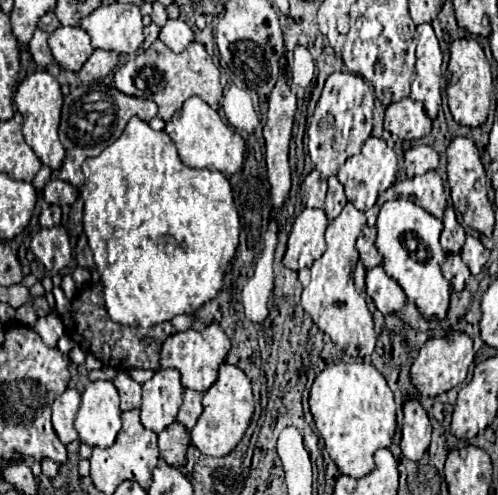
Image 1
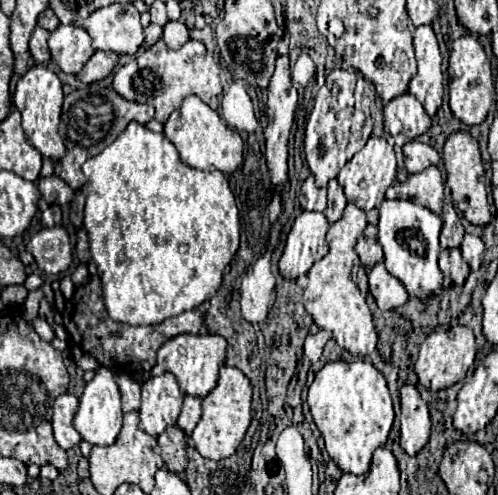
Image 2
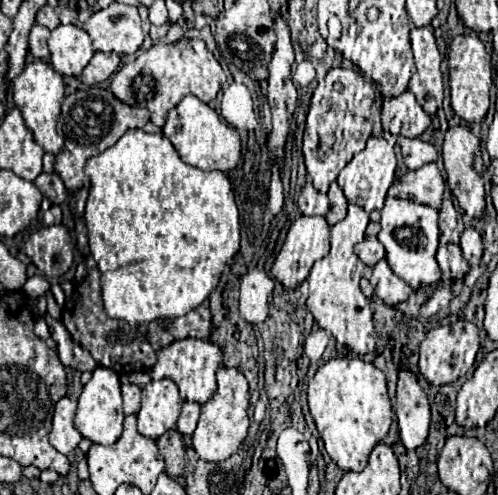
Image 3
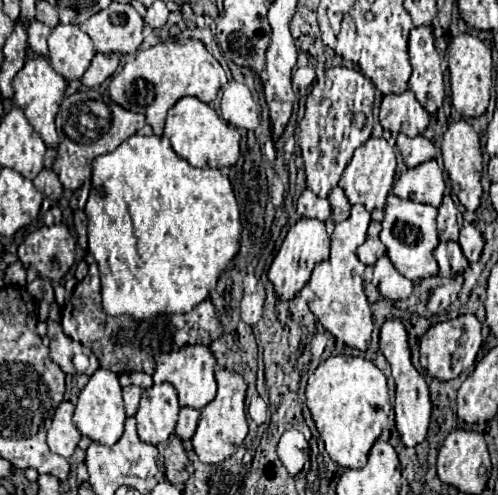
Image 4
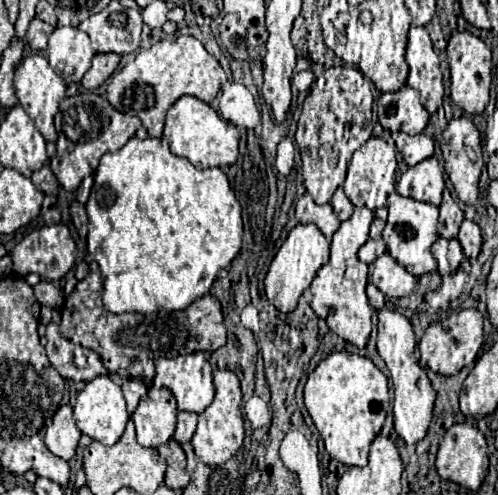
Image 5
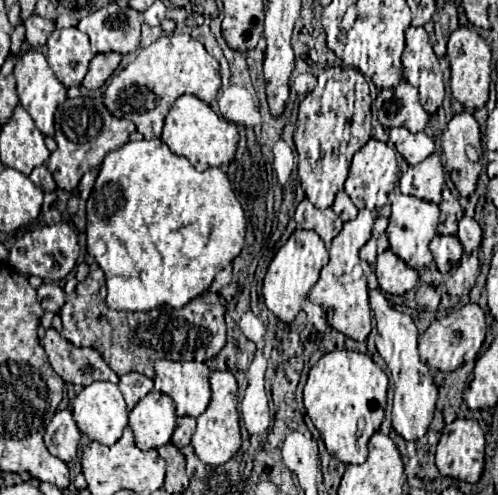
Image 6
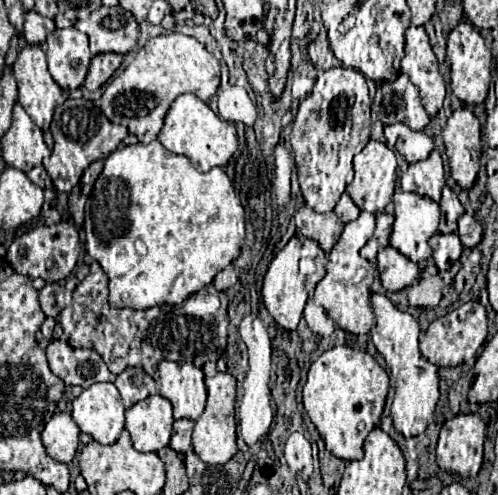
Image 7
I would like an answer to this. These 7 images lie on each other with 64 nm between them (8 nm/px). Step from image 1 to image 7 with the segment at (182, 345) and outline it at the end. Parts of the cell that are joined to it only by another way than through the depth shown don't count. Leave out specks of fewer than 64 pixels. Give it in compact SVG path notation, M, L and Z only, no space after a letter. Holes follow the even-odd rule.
M162 360L158 364L158 374L158 392L172 402L174 418L198 420L206 406L204 372L188 362L178 364Z

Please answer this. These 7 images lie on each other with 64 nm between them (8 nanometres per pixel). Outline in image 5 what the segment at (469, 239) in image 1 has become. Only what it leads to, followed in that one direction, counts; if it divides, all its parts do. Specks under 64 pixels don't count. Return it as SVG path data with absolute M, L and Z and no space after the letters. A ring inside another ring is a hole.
M464 220L460 224L458 240L460 240L460 244L464 248L464 254L468 258L478 256L478 252L482 248L482 230L480 230L480 226L476 222L472 222L472 220Z

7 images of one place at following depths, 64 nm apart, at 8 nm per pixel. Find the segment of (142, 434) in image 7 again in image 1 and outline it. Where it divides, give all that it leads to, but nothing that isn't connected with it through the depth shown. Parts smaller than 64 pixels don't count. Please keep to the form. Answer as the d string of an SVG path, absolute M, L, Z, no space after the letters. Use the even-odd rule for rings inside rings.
M158 370L142 384L142 426L160 434L172 424L182 404L182 392L184 388L176 370Z

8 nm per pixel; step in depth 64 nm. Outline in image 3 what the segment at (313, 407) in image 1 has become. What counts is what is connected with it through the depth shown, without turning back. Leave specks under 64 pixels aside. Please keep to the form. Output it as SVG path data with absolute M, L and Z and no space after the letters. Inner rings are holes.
M332 358L322 364L308 382L308 406L326 452L342 470L364 470L372 448L386 436L392 424L386 376L360 358Z

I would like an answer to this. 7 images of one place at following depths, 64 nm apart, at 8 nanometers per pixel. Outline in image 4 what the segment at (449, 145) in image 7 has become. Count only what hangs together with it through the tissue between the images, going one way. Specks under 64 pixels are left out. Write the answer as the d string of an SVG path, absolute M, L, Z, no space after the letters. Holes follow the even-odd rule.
M458 120L448 126L444 140L442 140L442 154L444 154L444 168L450 176L452 192L458 196L460 204L466 210L476 210L480 206L480 196L482 196L482 186L480 186L480 176L482 176L482 150L480 150L480 136L472 128L468 120Z

